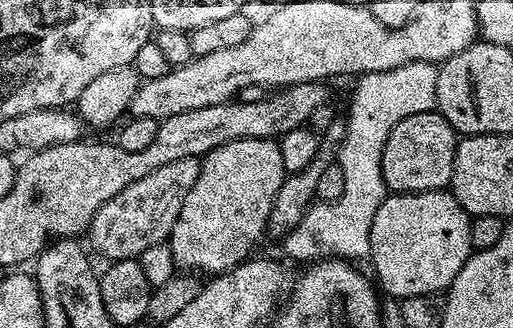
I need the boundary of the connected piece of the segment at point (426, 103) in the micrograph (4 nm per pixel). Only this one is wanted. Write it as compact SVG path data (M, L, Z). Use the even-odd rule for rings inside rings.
M412 62L394 70L366 72L356 82L356 90L346 111L346 140L341 145L338 161L346 178L346 190L337 200L313 203L302 222L294 225L283 237L284 252L292 260L315 262L321 258L343 258L356 262L359 256L371 257L370 226L374 226L378 206L382 206L384 197L389 195L382 178L386 140L402 118L436 108L438 68L435 64Z

